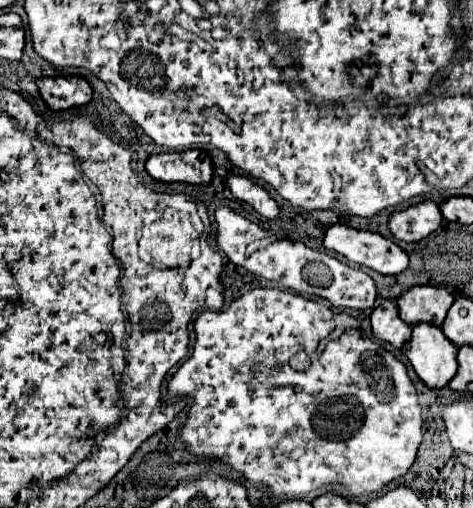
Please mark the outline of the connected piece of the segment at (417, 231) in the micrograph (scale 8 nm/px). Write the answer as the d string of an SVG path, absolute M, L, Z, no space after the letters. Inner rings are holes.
M425 199L403 211L395 211L389 217L389 229L397 239L419 241L433 233L441 225L441 211L435 201Z

